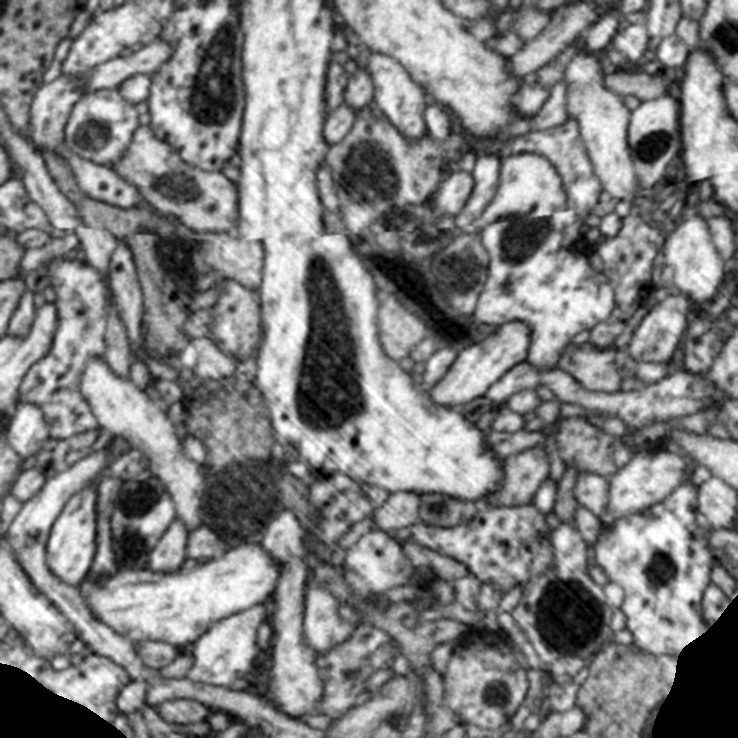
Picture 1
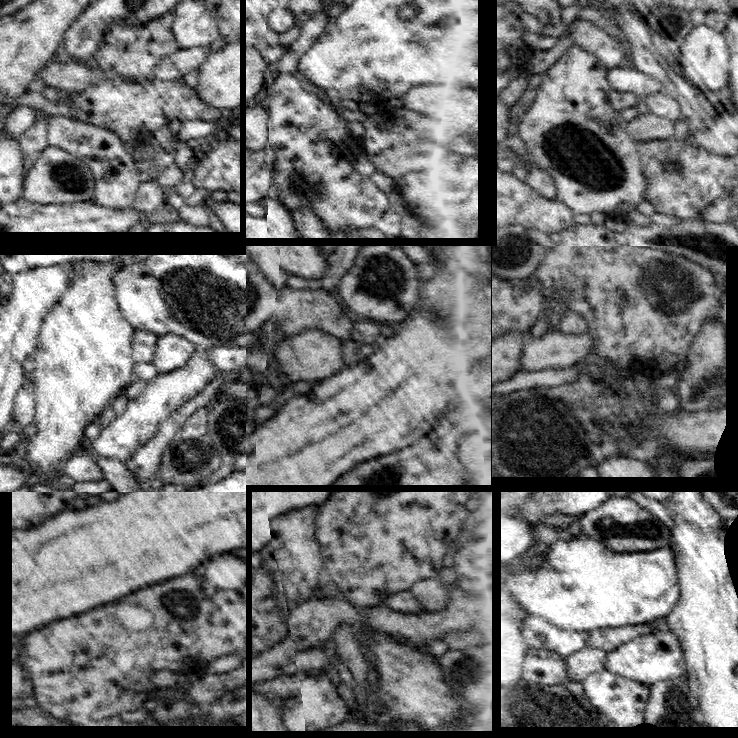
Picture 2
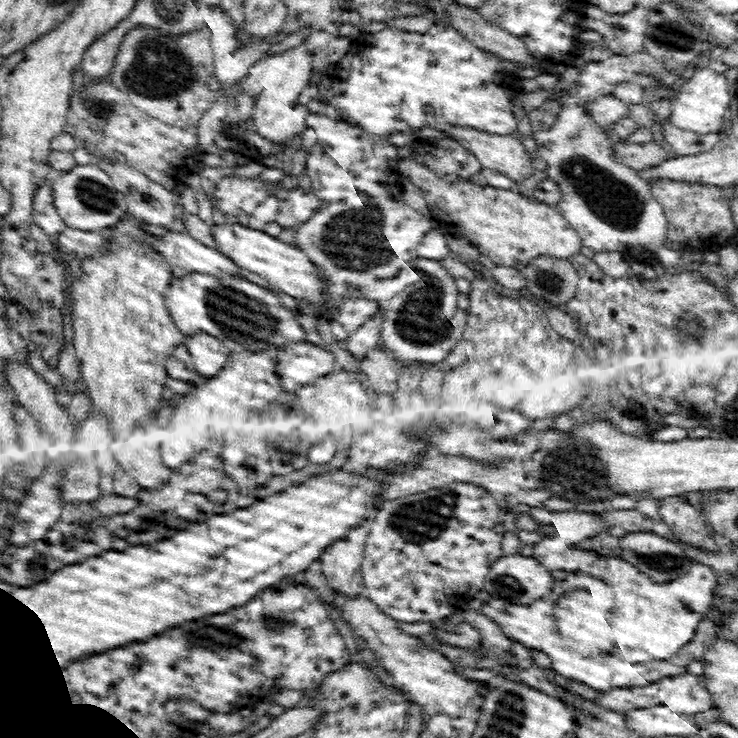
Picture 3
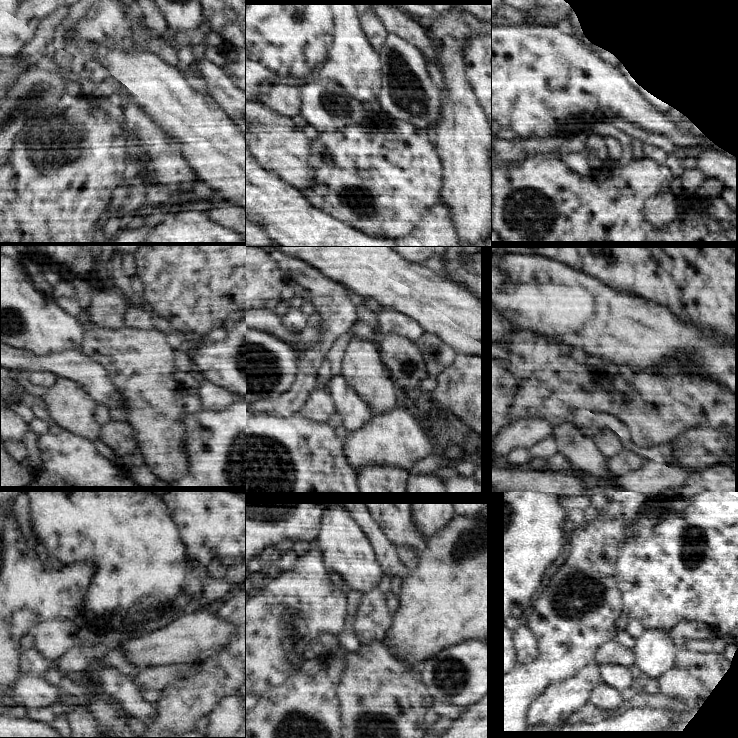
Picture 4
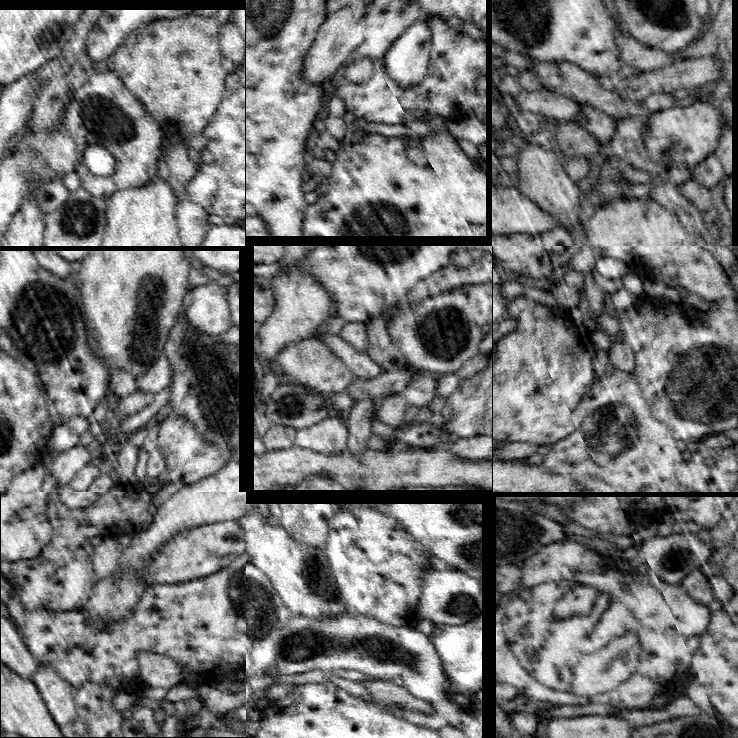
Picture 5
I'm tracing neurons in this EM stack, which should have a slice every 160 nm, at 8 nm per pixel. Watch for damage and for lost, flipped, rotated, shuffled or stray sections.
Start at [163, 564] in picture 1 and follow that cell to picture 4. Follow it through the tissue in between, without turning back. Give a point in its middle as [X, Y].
[285, 100]

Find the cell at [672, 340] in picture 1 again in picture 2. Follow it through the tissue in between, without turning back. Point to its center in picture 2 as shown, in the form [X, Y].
[251, 126]

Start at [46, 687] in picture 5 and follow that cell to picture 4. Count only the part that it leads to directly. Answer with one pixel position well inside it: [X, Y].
[716, 163]

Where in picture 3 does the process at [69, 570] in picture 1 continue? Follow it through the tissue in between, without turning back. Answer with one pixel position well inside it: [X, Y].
[650, 620]

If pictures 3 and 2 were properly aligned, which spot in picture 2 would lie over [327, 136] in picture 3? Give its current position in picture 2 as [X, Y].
[298, 99]

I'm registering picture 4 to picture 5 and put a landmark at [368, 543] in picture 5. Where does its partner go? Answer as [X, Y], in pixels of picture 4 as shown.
[379, 202]

